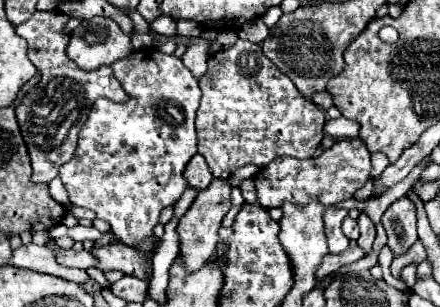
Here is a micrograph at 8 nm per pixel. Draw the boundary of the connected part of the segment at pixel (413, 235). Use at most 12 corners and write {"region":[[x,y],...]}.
{"region":[[401,197],[383,215],[395,257],[417,241],[415,205]]}

